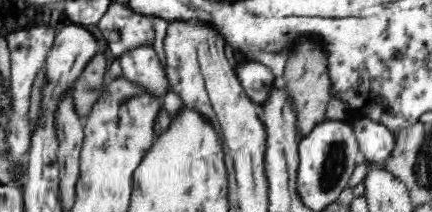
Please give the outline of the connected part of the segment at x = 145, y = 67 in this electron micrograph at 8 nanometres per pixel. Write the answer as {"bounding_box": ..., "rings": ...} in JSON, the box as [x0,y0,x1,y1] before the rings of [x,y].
{"bounding_box":[119,45,170,101],"rings":[[[141,45],[123,53],[119,63],[123,69],[122,77],[144,89],[151,97],[158,97],[162,101],[169,93],[170,81],[166,77],[163,63],[150,45]]]}

